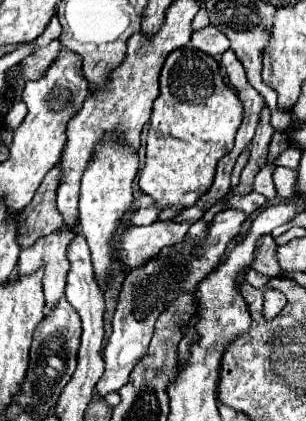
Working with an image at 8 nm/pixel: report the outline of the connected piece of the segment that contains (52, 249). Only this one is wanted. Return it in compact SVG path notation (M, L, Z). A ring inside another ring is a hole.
M60 226L60 230L38 238L34 246L22 250L16 272L18 274L32 274L44 266L44 294L46 304L54 306L66 288L66 276L70 270L70 262L66 258L68 244L74 238L72 226Z

